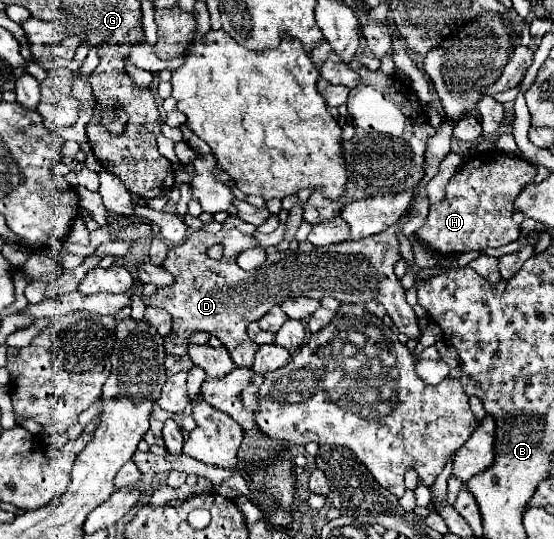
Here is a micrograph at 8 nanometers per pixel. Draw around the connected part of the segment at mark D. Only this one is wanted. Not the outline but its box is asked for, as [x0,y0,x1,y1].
[143,205,421,367]

